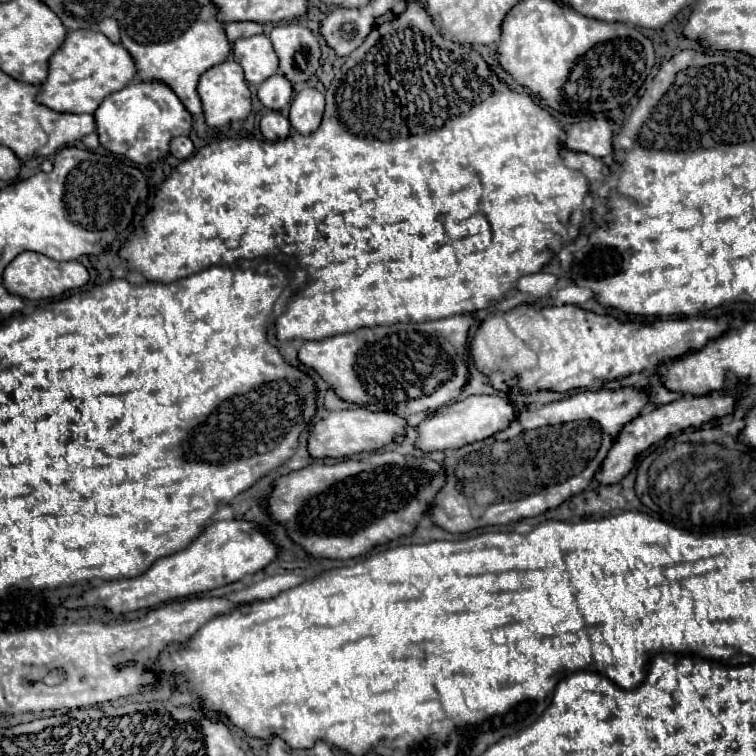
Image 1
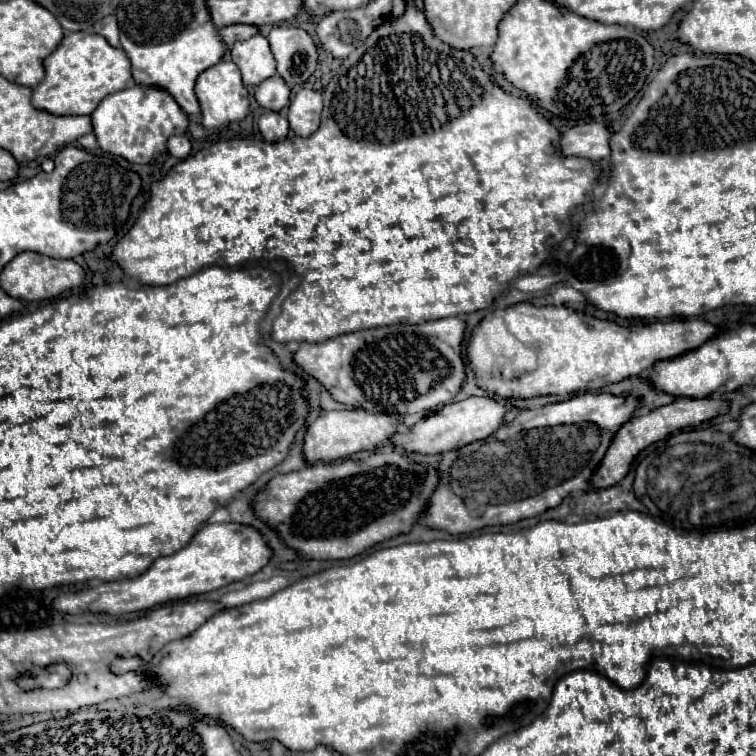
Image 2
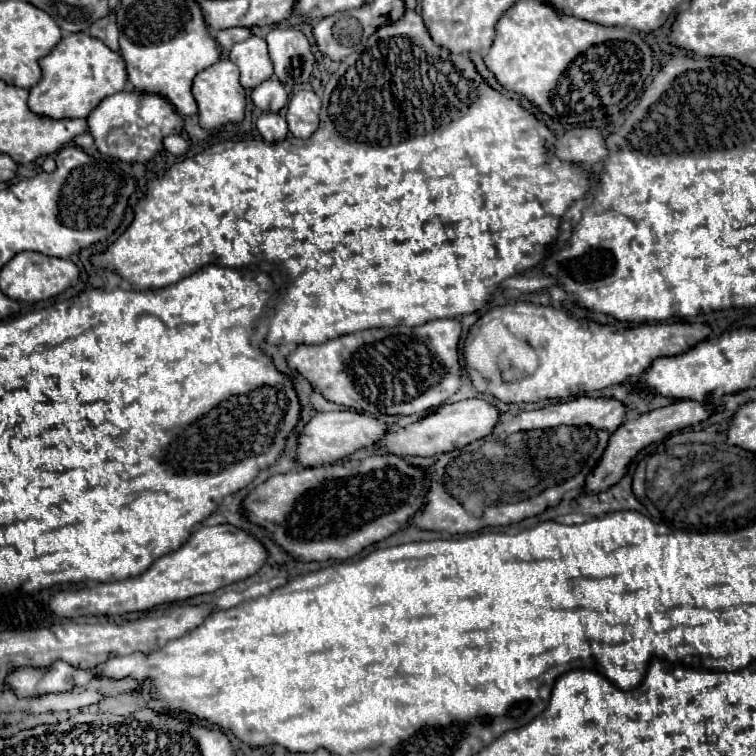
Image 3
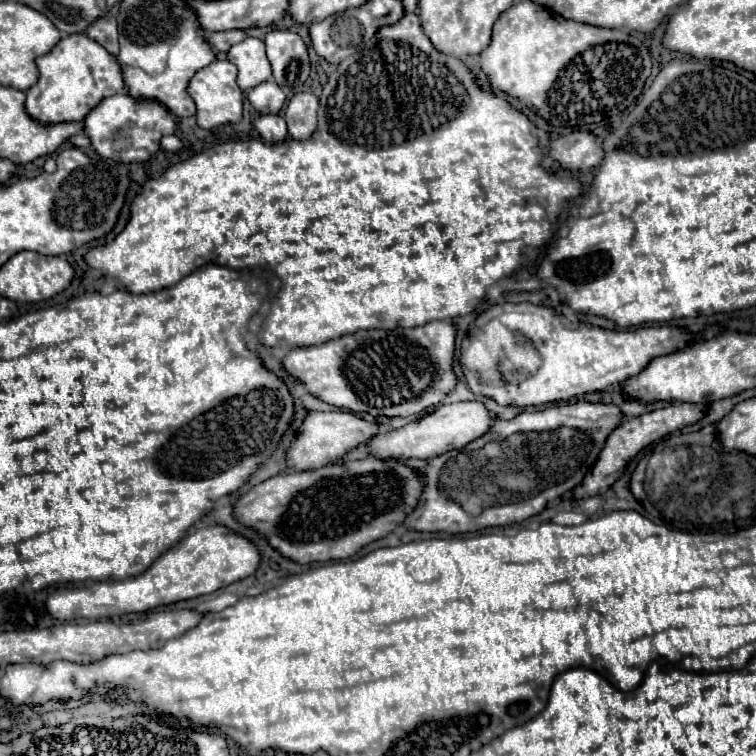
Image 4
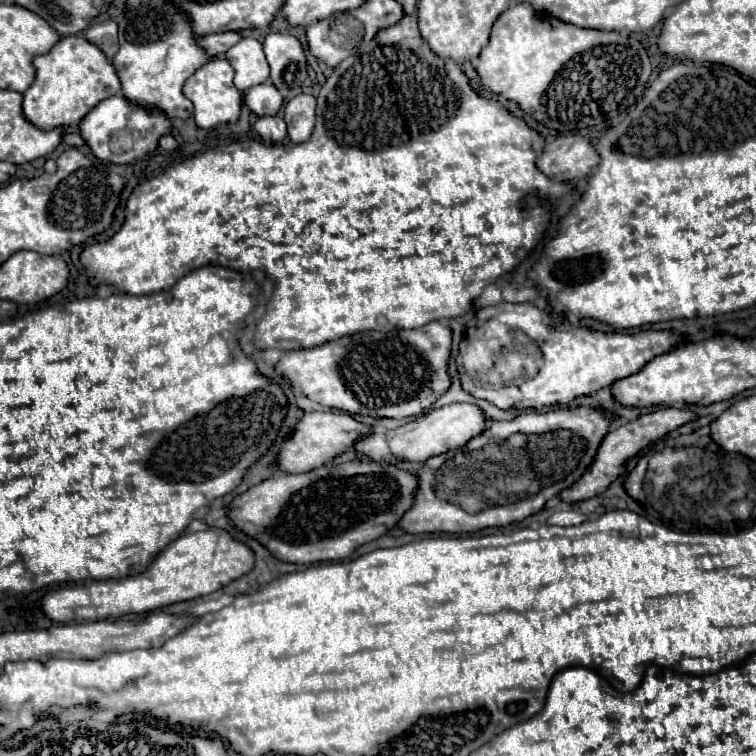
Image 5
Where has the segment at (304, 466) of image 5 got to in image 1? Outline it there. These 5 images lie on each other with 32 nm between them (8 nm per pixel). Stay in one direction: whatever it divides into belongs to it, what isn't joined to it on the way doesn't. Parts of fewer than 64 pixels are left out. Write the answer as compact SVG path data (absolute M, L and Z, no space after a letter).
M368 408L330 412L330 416L320 420L310 432L308 450L312 456L318 456L318 458L322 456L344 458L358 452L374 452L394 442L398 436L404 436L406 428L408 428L408 422L394 412L372 412Z

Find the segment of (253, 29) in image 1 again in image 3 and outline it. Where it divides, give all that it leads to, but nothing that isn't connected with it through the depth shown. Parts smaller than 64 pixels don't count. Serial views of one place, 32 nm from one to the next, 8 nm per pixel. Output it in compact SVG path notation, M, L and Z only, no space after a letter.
M234 26L234 28L226 28L226 30L218 30L214 32L220 48L224 52L228 52L232 48L232 44L240 42L240 40L246 40L252 36L252 30L250 28L244 28L244 26Z

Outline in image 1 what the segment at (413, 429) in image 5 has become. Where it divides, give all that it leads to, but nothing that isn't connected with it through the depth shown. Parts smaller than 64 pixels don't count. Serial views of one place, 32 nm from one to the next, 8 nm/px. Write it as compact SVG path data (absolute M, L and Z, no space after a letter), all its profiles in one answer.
M482 394L482 396L468 396L462 402L454 402L450 406L440 408L436 414L428 416L416 430L420 434L418 438L418 448L424 452L434 452L434 450L446 450L446 448L462 448L464 444L486 440L494 436L496 432L506 430L516 414L520 412L520 406L510 402L504 394Z

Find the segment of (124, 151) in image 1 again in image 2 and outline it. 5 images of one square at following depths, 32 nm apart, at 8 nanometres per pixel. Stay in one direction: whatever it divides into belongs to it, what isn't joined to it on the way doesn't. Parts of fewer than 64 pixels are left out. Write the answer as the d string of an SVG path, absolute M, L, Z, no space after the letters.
M134 84L132 88L106 96L96 112L92 112L92 126L104 152L122 156L128 162L148 164L168 150L166 142L170 136L188 132L188 114L164 88Z

